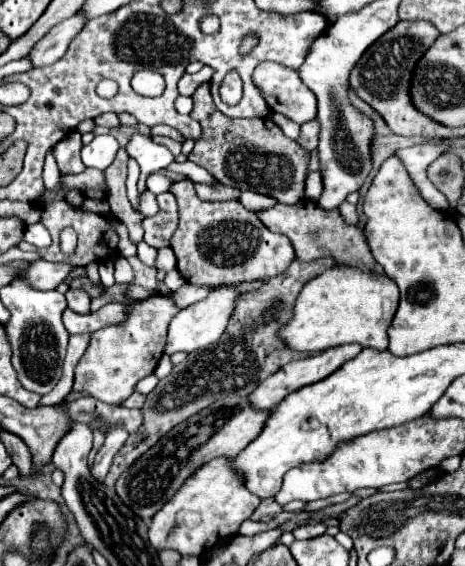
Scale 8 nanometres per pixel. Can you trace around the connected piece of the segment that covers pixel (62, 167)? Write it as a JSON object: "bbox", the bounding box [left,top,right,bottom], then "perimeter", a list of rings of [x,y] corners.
{"bbox":[53,131,85,175],"perimeter":[[[78,131],[70,132],[54,146],[53,153],[61,175],[77,175],[85,169],[80,157],[81,136]]]}

